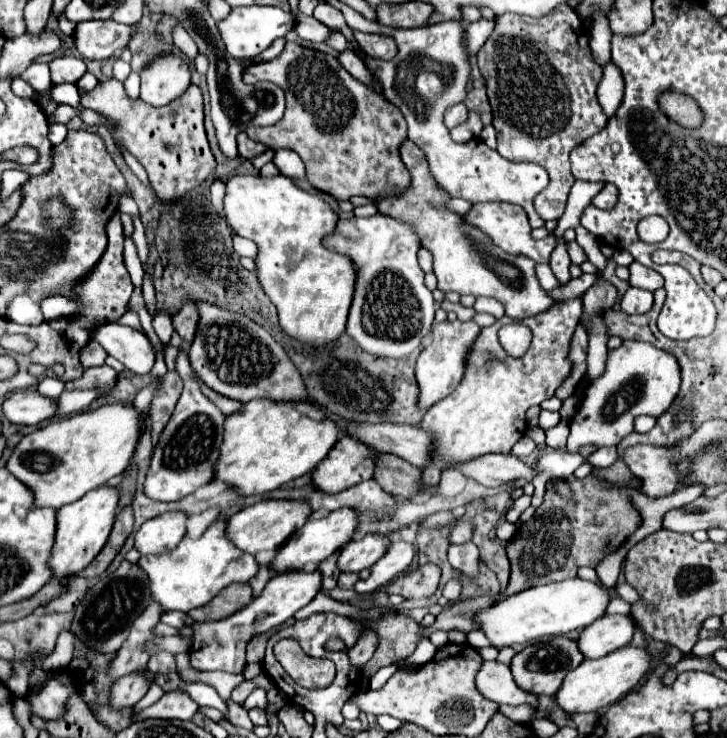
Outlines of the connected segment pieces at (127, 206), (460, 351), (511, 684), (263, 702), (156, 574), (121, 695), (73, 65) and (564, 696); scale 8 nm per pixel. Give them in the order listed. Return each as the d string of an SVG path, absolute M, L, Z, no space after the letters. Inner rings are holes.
M129 195L121 197L121 201L119 201L119 211L121 211L121 213L127 213L127 215L131 215L131 217L139 217L139 207L133 203L133 199L131 199Z
M443 321L437 323L433 327L433 341L429 347L425 347L417 359L417 367L415 367L415 375L417 375L417 383L421 389L419 395L419 407L429 409L431 405L435 405L437 401L441 401L443 397L447 397L451 391L455 391L455 387L461 383L463 379L463 371L465 371L465 361L467 361L467 351L471 351L477 335L479 335L481 327L473 321Z
M485 661L475 681L481 695L499 705L529 705L537 709L539 697L517 687L509 665L503 665L499 661Z
M253 689L251 691L251 695L247 697L247 701L245 701L245 705L243 705L247 711L249 709L253 709L253 707L261 707L261 709L265 709L267 707L267 699L265 699L265 690L260 689Z
M217 517L199 539L183 537L173 551L143 555L139 565L151 579L151 593L165 611L191 611L209 603L223 587L231 583L249 583L259 573L255 555L239 551L225 535L227 517Z
M133 671L123 675L121 679L115 681L111 693L109 693L109 703L115 709L123 707L133 707L143 695L147 693L151 681L145 677L145 671Z
M65 55L65 57L55 57L49 63L49 69L51 69L51 81L55 85L61 85L61 83L77 83L87 71L87 65L79 57Z
M625 645L621 649L611 651L599 659L585 659L575 671L567 673L559 693L557 705L567 713L587 713L599 711L603 707L613 705L617 699L625 697L629 691L637 687L637 683L651 671L651 653L645 647Z

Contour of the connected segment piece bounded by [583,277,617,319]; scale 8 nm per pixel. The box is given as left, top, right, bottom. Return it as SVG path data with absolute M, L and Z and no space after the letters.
M599 277L599 281L583 295L583 305L585 305L583 319L587 319L591 311L599 311L599 307L613 307L615 299L617 299L617 289Z

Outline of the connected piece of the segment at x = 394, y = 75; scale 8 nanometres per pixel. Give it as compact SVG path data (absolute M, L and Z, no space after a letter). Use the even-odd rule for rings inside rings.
M337 1L337 7L343 7L341 11L345 13L345 21L349 27L353 29L363 29L363 31L371 31L371 33L379 33L379 35L387 35L391 37L397 47L399 53L395 59L391 61L379 61L379 59L369 59L367 63L371 63L371 71L375 71L375 75L379 75L379 81L383 83L383 91L385 97L399 107L399 111L403 113L405 121L407 121L407 137L427 155L431 173L435 177L435 181L439 183L439 187L443 187L445 191L451 193L451 197L461 197L467 199L471 203L483 203L483 201L505 201L505 203L513 203L525 209L525 213L529 215L529 223L531 227L543 227L545 221L533 211L533 197L547 185L547 171L541 165L535 163L513 163L503 159L495 149L489 149L483 141L479 139L471 139L469 143L455 143L449 135L449 129L443 125L443 111L459 101L465 99L465 87L469 83L469 63L467 63L467 55L463 55L463 31L465 31L465 23L455 23L455 21L443 21L437 23L435 27L417 27L417 29L393 29L393 27L385 27L381 23L369 23L365 21L357 11L351 11L349 7L341 5Z

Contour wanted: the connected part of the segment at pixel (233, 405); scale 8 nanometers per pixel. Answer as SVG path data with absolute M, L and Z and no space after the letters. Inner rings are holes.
M201 383L201 391L205 393L205 397L209 399L209 401L213 401L225 415L231 415L231 413L235 413L243 403L239 403L239 401L233 401L233 399L229 399L229 397L223 397L223 395L219 395L219 393L215 393L215 391L211 391L205 383Z

